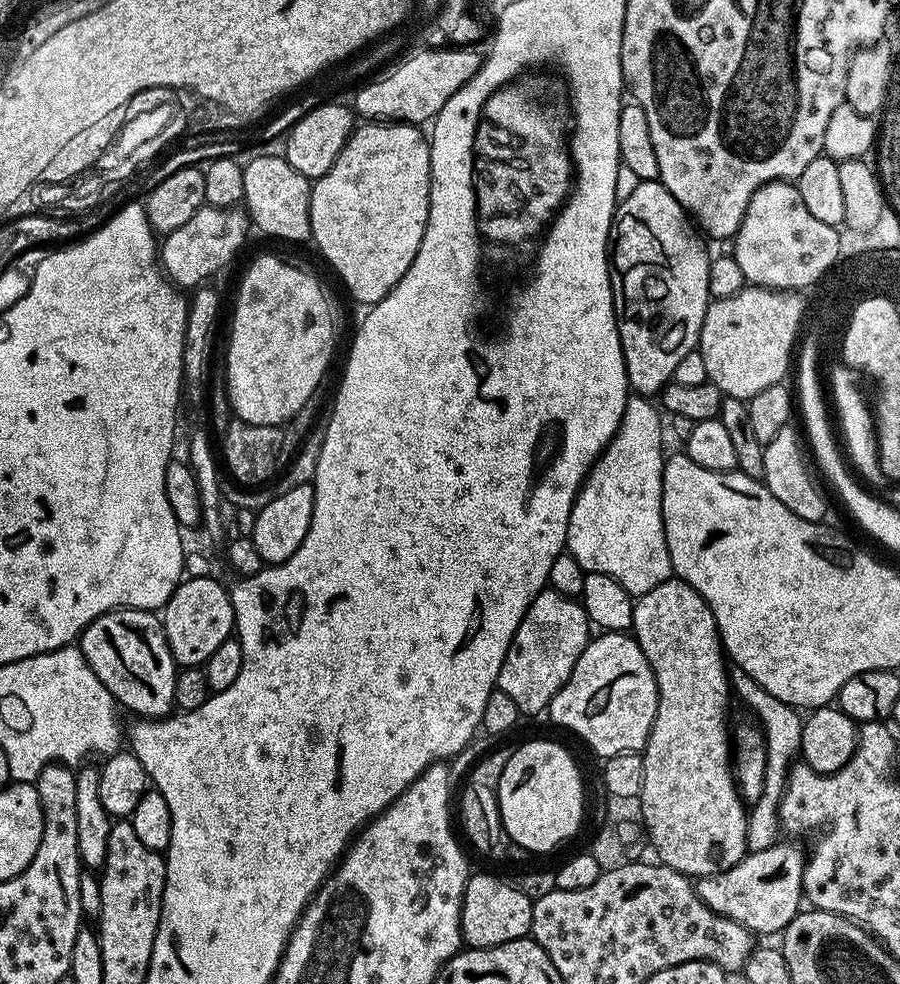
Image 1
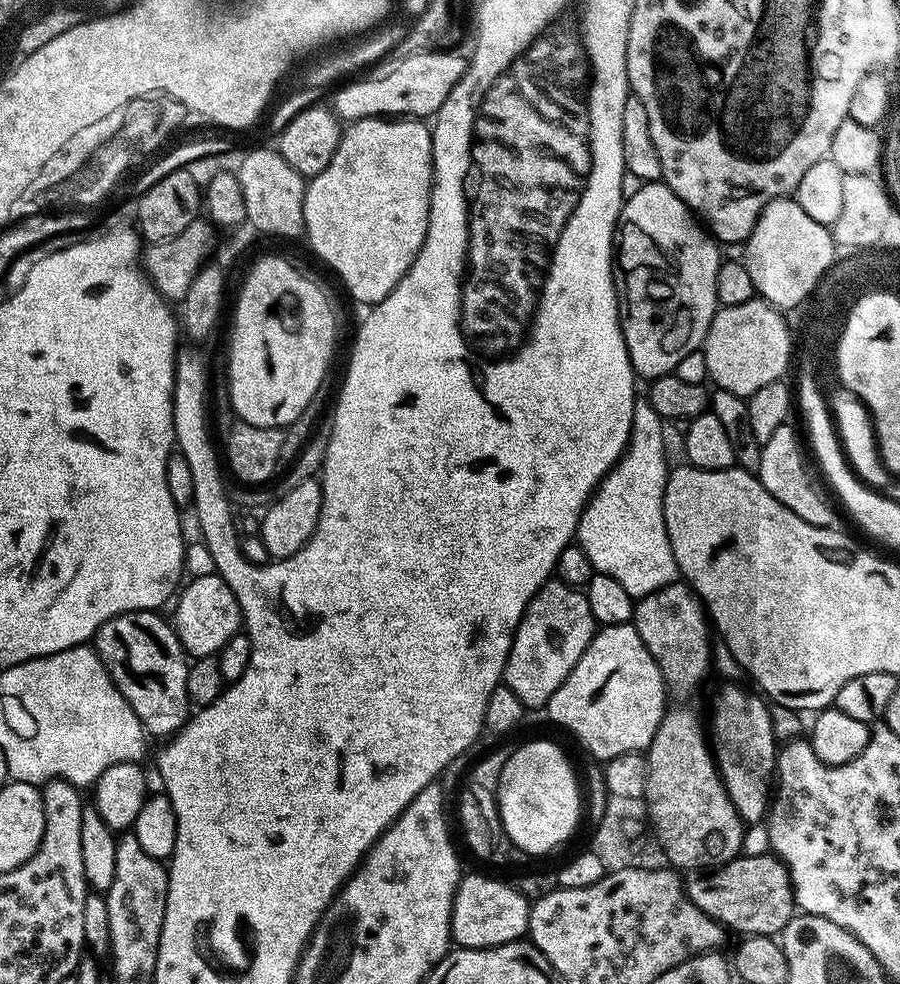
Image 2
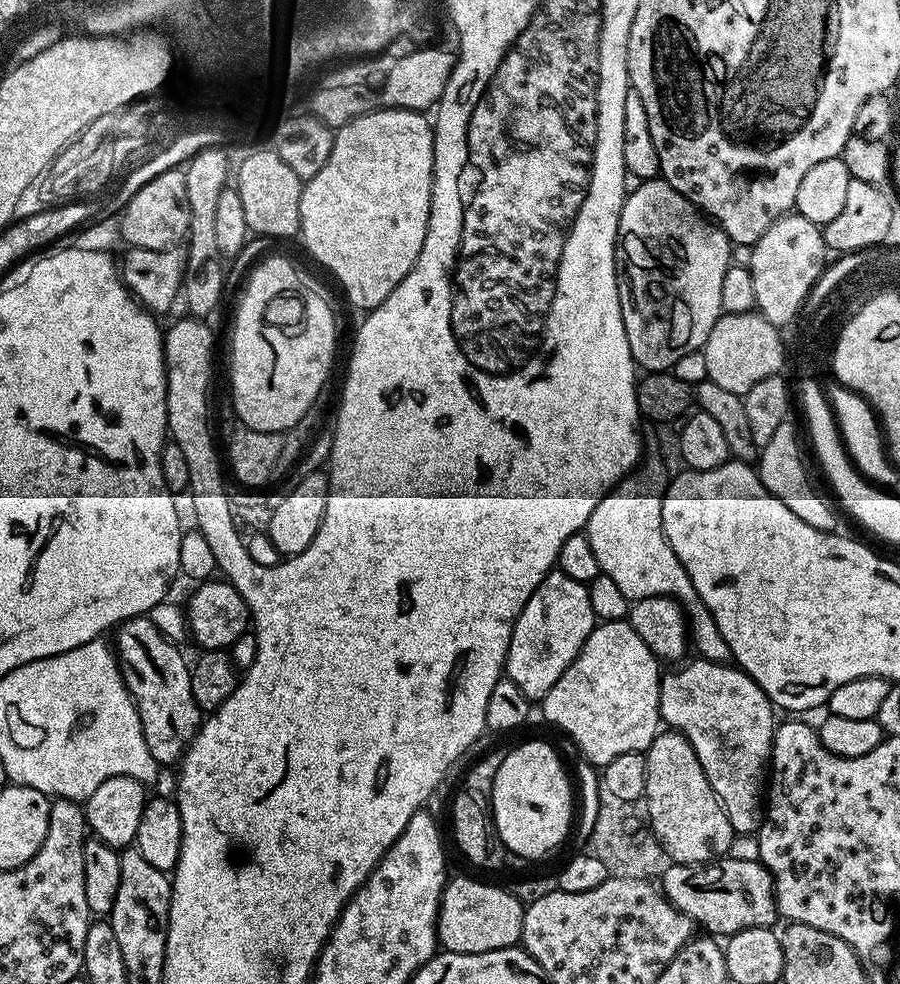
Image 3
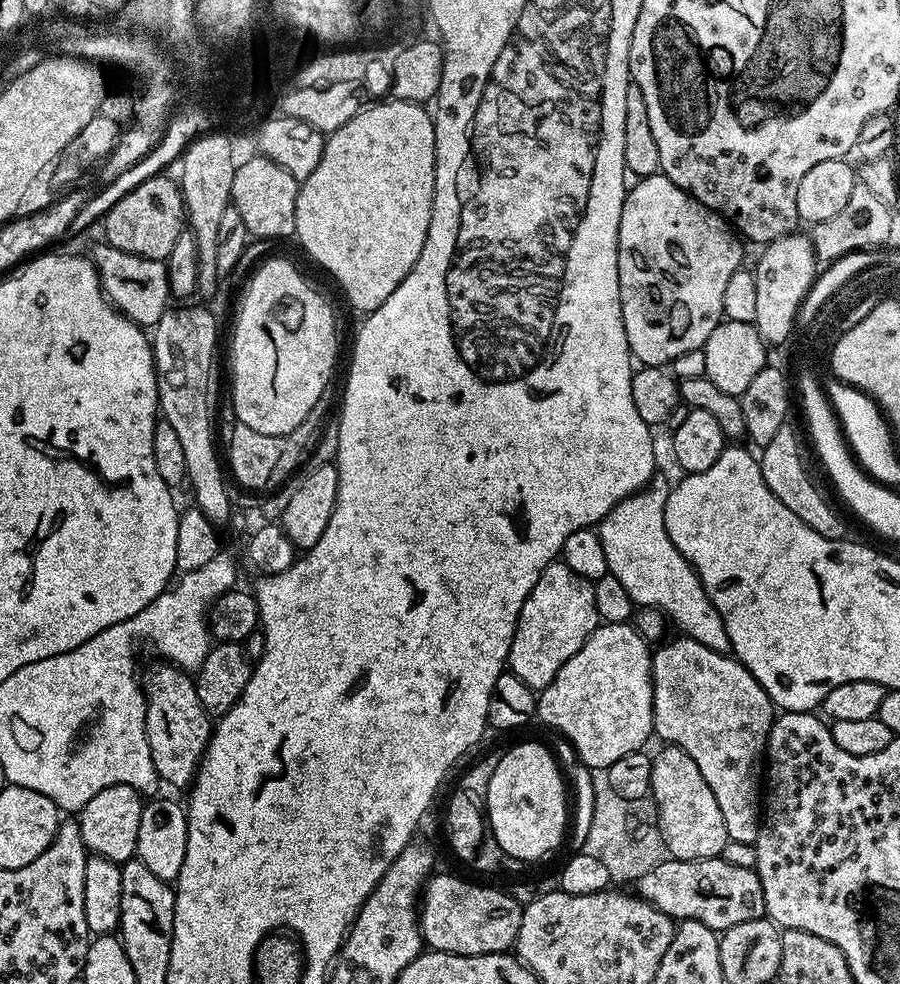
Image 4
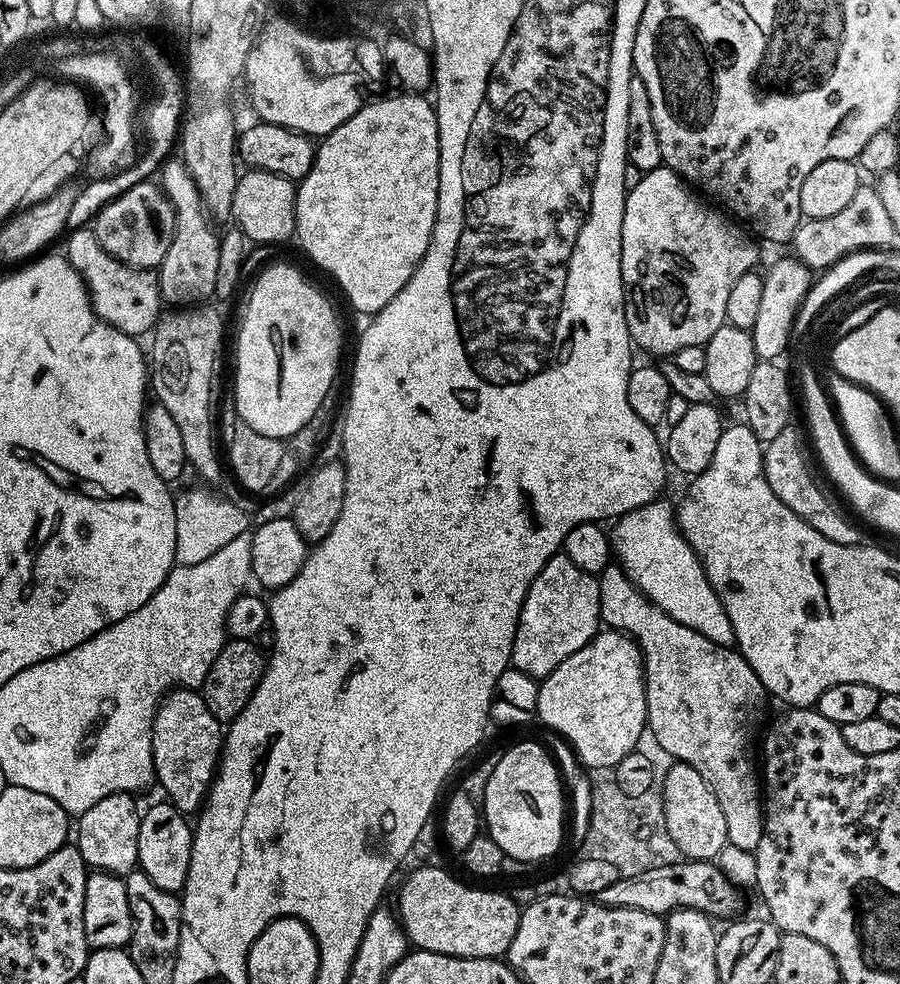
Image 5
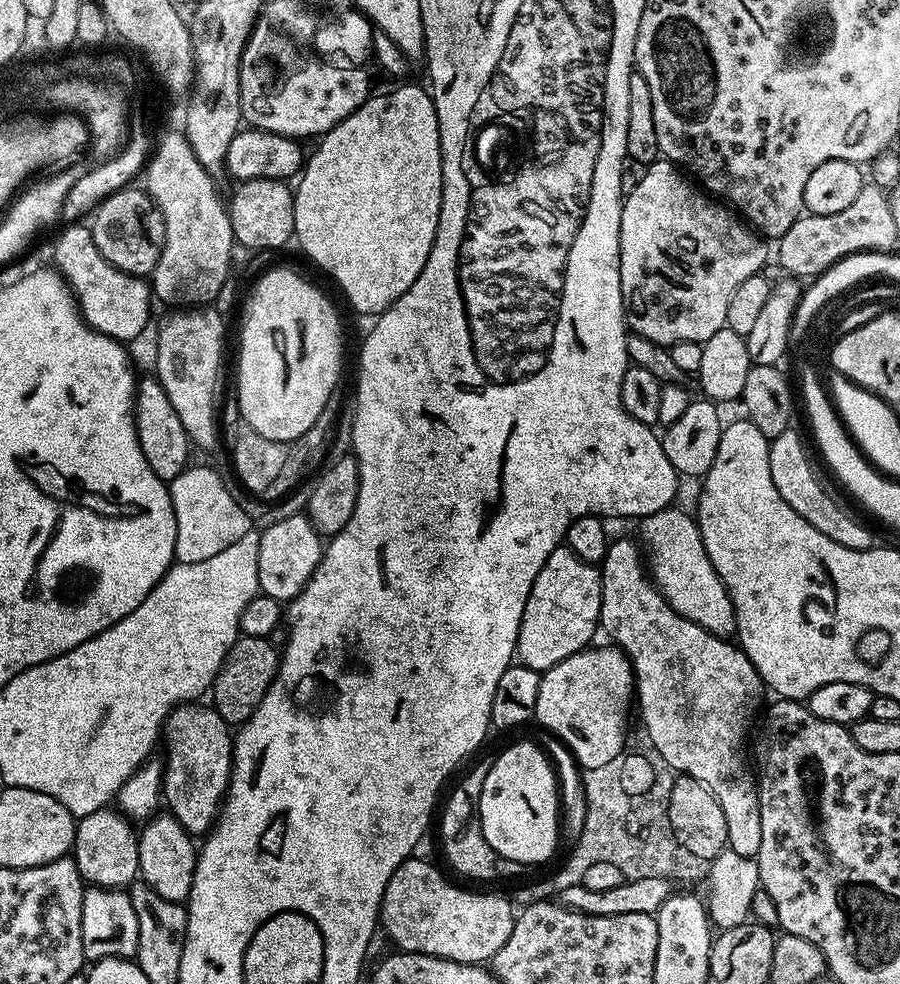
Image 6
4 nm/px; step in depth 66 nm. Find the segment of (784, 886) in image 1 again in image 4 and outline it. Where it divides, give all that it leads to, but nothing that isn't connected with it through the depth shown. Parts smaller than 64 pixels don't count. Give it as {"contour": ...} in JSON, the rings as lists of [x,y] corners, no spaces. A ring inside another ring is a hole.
{"contour":[[[712,856],[709,860],[674,860],[665,858],[654,870],[642,874],[638,882],[638,895],[650,902],[662,914],[671,916],[673,920],[693,920],[702,922],[723,934],[727,928],[738,926],[738,922],[754,922],[765,915],[762,882],[755,868],[743,868],[726,862],[720,856]]]}

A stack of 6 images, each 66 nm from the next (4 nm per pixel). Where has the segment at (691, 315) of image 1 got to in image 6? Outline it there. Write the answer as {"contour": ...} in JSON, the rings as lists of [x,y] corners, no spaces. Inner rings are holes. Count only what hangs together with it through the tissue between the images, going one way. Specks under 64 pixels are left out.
{"contour":[[[658,158],[653,164],[643,169],[638,186],[634,186],[634,191],[623,197],[620,205],[620,285],[627,327],[635,335],[665,346],[678,342],[703,344],[705,340],[714,338],[718,330],[726,327],[726,310],[730,306],[730,298],[734,298],[734,290],[738,290],[738,286],[742,286],[746,278],[761,275],[763,268],[760,267],[768,260],[768,248],[763,243],[767,244],[731,207],[725,206],[719,199],[713,198],[709,193],[697,187],[671,160]]]}

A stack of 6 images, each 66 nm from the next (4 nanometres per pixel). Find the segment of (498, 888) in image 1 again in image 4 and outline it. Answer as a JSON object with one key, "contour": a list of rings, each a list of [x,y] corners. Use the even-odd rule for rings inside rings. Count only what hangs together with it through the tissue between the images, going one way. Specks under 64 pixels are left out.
{"contour":[[[433,875],[424,885],[420,914],[420,934],[433,952],[449,952],[459,956],[477,956],[508,952],[518,938],[523,907],[507,891],[483,888],[456,876]]]}

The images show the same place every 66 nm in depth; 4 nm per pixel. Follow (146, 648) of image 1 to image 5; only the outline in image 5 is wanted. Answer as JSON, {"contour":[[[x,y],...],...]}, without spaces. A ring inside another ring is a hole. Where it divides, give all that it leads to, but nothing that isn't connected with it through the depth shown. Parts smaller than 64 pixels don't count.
{"contour":[[[177,687],[167,693],[156,710],[156,717],[152,723],[152,766],[154,780],[165,792],[167,799],[179,812],[185,814],[199,813],[203,808],[208,794],[208,788],[216,776],[216,769],[220,763],[220,753],[224,750],[224,733],[219,720],[206,710],[206,702],[199,691],[190,688]]]}

